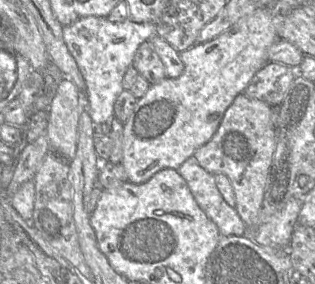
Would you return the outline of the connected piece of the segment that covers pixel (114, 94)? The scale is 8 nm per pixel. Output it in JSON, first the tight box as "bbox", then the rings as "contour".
{"bbox":[63,16,155,125],"contour":[[[98,16],[82,17],[63,26],[64,42],[85,80],[86,108],[95,125],[114,119],[114,103],[123,91],[123,77],[133,64],[138,47],[155,34],[154,23],[110,22]]]}

